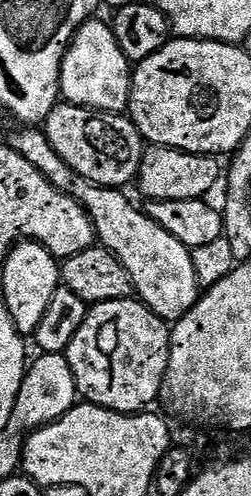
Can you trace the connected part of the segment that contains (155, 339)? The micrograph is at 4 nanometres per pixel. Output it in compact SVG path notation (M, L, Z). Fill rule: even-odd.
M128 298L94 305L69 342L65 355L73 370L75 391L86 403L96 404L98 408L108 408L114 412L138 414L150 409L151 403L160 399L170 353L171 328L168 321L162 320L138 299Z

